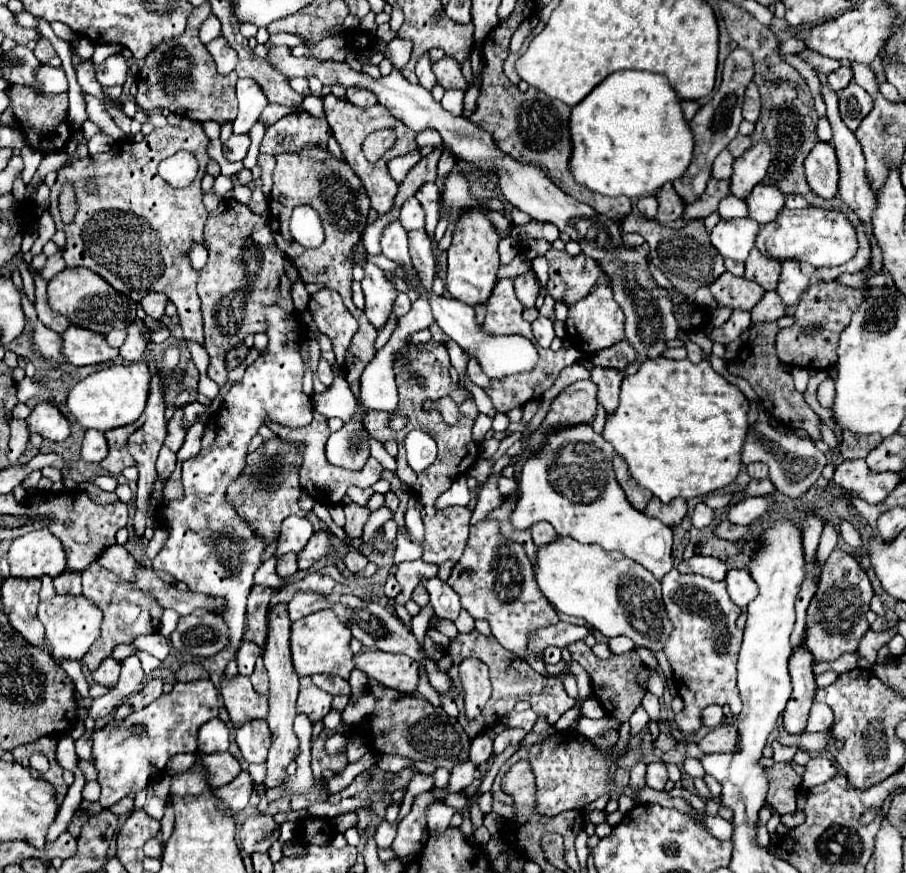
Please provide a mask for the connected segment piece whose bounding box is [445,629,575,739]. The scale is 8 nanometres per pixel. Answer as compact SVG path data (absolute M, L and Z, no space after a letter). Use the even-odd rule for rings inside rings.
M473 629L471 633L459 633L455 639L451 639L449 647L445 649L447 655L453 657L453 665L449 667L449 673L455 673L455 667L461 659L467 659L467 657L477 657L481 659L489 671L491 671L491 685L493 685L493 695L491 699L487 701L483 713L475 719L475 721L465 721L463 727L465 727L465 733L469 735L469 739L477 737L479 733L483 733L483 727L485 729L491 729L495 725L495 717L497 719L503 719L507 713L513 711L515 703L521 701L521 699L527 699L531 703L531 709L537 713L537 715L545 715L547 721L551 725L555 725L555 721L575 705L575 699L571 699L561 681L557 679L547 679L543 675L533 675L533 673L523 673L523 659L517 659L515 655L509 655L509 651L505 647L501 647L497 643L497 639L493 635L483 635L479 633L477 629Z

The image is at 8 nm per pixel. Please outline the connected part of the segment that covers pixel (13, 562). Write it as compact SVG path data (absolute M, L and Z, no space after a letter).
M47 529L17 537L7 551L7 561L11 575L17 579L41 579L45 575L55 579L65 571L65 551L61 541Z

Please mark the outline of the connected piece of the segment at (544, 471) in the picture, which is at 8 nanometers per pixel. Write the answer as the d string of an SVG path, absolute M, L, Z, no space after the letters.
M591 425L553 433L541 453L523 465L521 499L511 513L511 525L515 529L529 529L537 521L549 521L559 535L571 535L581 543L599 543L607 551L621 551L661 581L673 569L673 531L627 503L613 475L613 453L613 447Z

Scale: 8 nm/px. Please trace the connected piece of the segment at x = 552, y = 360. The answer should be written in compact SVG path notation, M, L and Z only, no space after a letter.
M537 347L537 349L539 349L539 365L537 365L531 373L513 375L513 379L511 379L511 377L509 377L509 379L489 379L489 377L483 373L481 365L477 365L473 357L469 359L467 371L469 371L471 381L473 381L475 385L479 385L479 387L489 395L489 399L493 401L493 407L495 407L499 413L509 413L511 409L521 407L521 405L527 403L527 401L541 399L543 393L549 391L551 385L557 381L559 373L561 373L565 367L569 367L569 365L573 365L573 363L577 363L577 361L581 359L581 353L579 353L577 349L573 349L573 347L569 347L569 349L559 349L559 351L551 351L551 349L543 349L543 347Z

